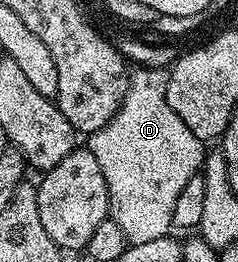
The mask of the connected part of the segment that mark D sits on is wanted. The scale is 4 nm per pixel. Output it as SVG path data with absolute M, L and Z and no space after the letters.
M140 66L132 70L127 80L127 92L117 113L104 127L89 136L89 149L93 157L97 157L97 165L101 165L101 173L105 173L110 218L121 225L128 244L154 241L172 230L171 203L177 205L175 195L179 196L181 189L185 189L189 177L200 174L199 166L203 163L204 144L195 136L193 129L189 129L189 125L173 113L169 101L164 98L163 86L167 76L166 70L153 67Z

